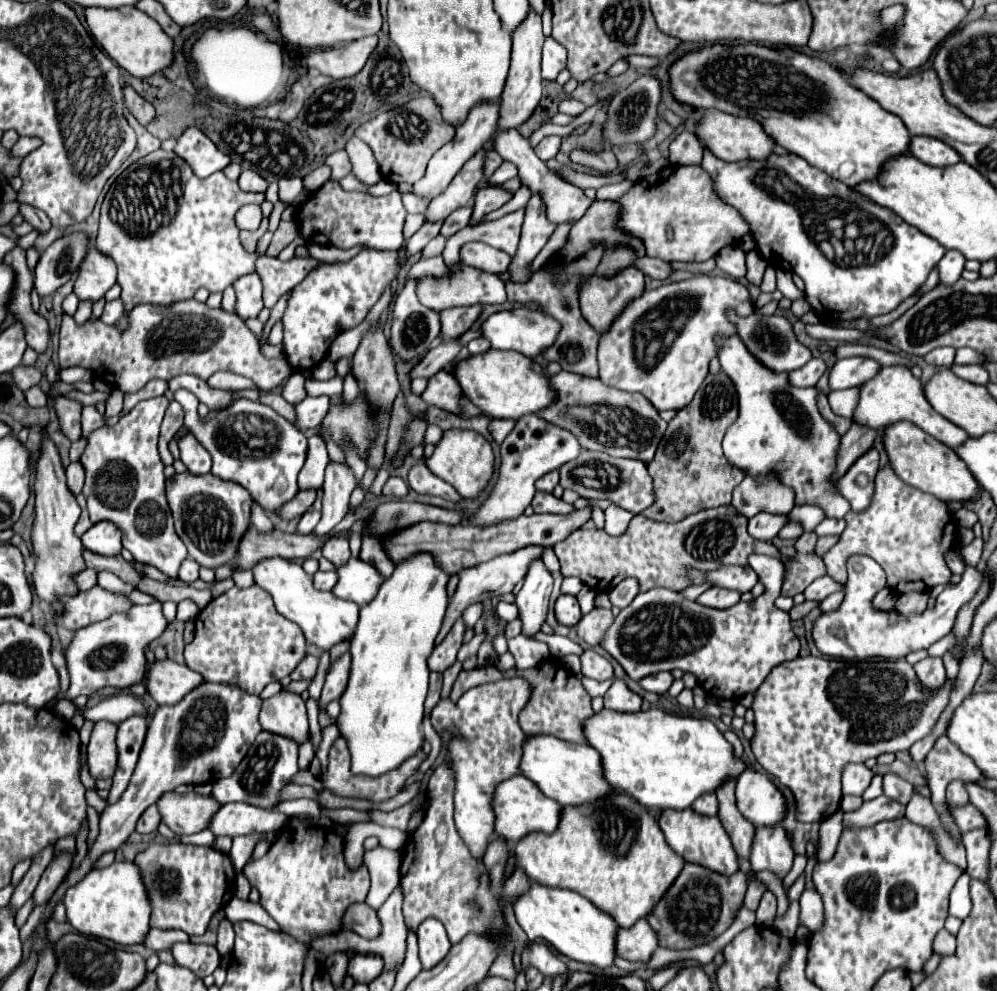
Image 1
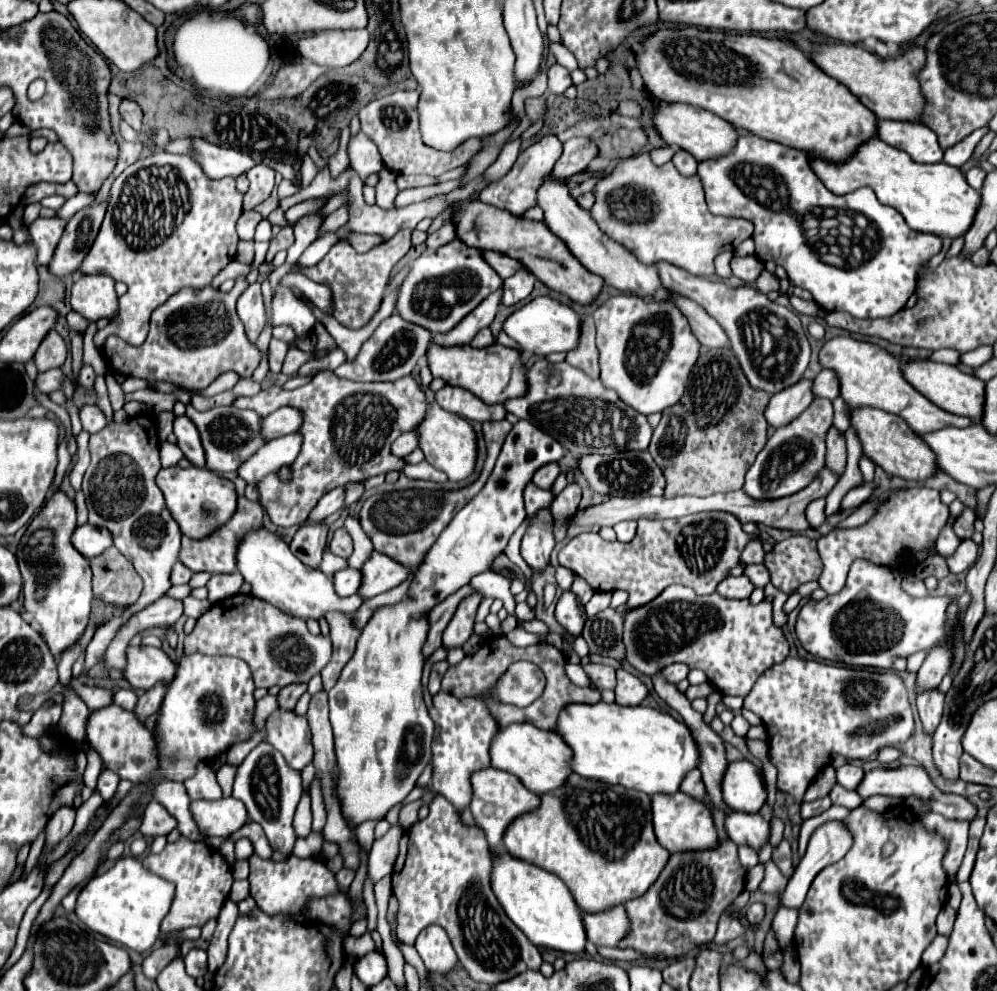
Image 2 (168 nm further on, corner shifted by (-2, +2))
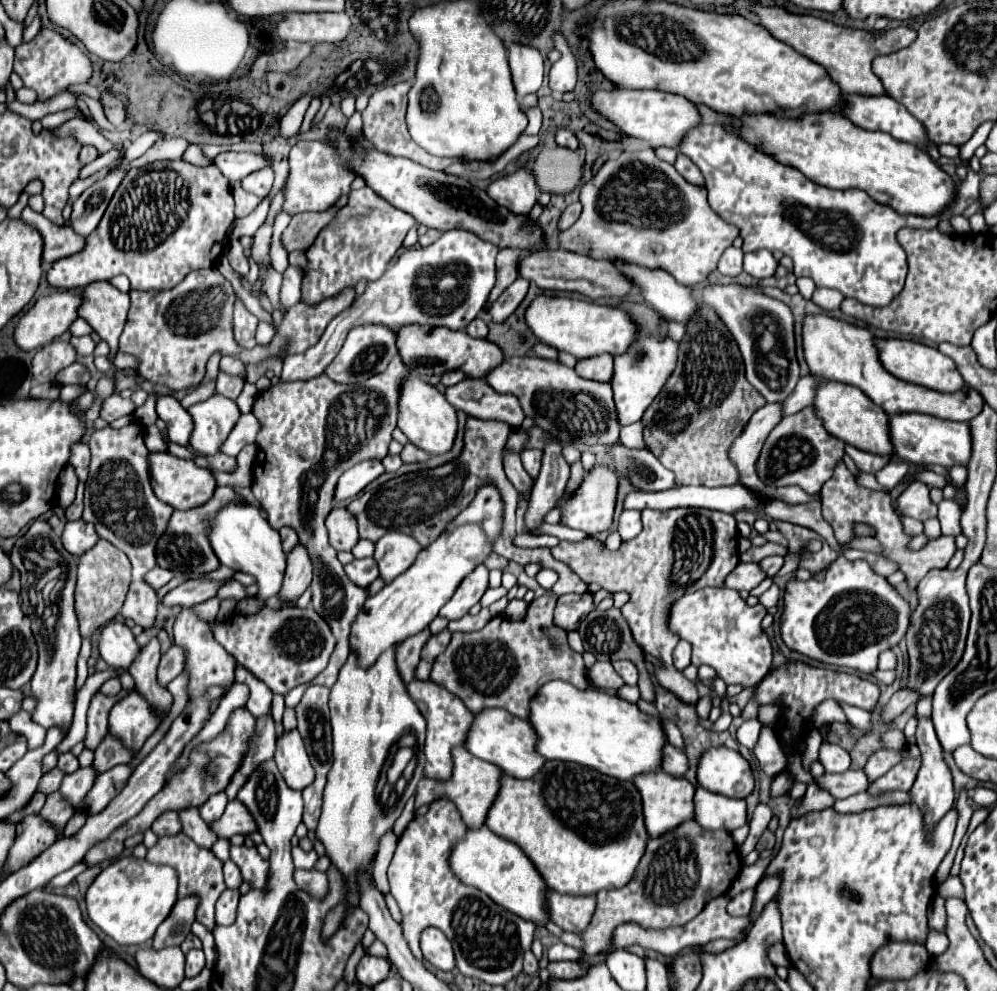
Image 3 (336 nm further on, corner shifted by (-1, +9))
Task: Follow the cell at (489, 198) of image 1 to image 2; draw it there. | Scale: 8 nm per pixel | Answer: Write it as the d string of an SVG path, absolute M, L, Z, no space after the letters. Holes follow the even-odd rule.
M552 134L542 136L542 138L536 140L534 144L530 144L526 150L522 150L520 156L518 156L518 160L514 162L512 170L510 170L504 178L500 178L500 180L492 182L490 186L486 186L486 188L480 192L478 198L480 198L484 204L496 206L496 208L506 208L508 212L512 212L512 214L516 214L516 216L524 214L528 208L536 206L538 188L542 186L544 178L548 176L548 172L552 170L552 166L554 166L556 160L560 158L560 154L562 154L562 142L560 142L556 136L552 136Z

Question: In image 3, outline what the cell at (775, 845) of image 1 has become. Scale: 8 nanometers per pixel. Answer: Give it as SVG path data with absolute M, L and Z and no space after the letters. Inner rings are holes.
M703 787L695 793L695 819L707 829L735 831L747 825L747 805L743 799L727 799Z

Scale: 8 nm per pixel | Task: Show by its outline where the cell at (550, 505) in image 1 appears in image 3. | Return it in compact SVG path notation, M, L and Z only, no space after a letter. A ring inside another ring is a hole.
M505 451L505 455L503 455L503 467L505 467L507 479L513 483L513 487L517 489L519 495L525 495L527 491L531 491L531 487L533 487L535 481L533 481L533 479L529 477L529 473L523 469L519 455Z

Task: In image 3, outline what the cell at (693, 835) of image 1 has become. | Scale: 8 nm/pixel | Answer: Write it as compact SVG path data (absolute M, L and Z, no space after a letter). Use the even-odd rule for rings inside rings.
M665 771L659 773L647 773L637 775L635 785L641 791L643 797L643 815L645 815L645 827L651 837L661 837L667 831L673 831L671 827L679 827L681 823L695 819L695 787L687 779L675 779L671 775L665 775Z

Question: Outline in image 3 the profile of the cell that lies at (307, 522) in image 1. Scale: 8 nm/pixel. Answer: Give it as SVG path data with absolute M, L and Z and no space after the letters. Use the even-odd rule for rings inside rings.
M377 459L357 463L355 467L347 469L347 471L339 477L339 481L337 481L335 501L345 501L345 499L355 497L361 489L365 489L365 487L367 487L373 479L377 479L383 471L385 471L385 469L383 469L381 461L377 461Z

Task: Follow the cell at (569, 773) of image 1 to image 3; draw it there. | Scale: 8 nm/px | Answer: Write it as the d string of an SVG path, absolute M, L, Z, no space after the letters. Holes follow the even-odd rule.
M491 709L475 717L475 727L471 727L471 735L465 749L475 757L501 767L505 775L517 779L531 779L539 773L539 767L543 767L547 761L543 755L537 753L537 743L539 735L529 721L519 719L503 709Z

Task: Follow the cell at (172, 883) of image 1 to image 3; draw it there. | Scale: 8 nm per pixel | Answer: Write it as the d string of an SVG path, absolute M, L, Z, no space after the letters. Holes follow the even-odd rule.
M177 833L177 835L171 835L171 837L161 837L157 841L157 845L149 849L147 861L155 863L155 865L169 865L169 867L177 869L177 875L179 875L177 897L183 899L183 897L195 895L199 899L197 921L201 925L205 925L209 931L213 931L215 929L215 901L227 889L225 881L223 881L223 863L213 855L213 851L197 847L195 843L191 843L191 839L187 835Z

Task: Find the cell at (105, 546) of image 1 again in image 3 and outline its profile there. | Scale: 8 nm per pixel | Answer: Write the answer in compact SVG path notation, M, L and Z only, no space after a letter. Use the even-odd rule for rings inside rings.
M79 519L79 521L67 521L61 539L67 551L71 551L73 555L83 555L99 541L99 535L91 523Z

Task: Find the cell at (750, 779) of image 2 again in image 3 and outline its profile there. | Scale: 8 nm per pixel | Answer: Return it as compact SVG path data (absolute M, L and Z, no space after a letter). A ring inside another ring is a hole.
M713 747L703 753L697 781L709 791L733 799L747 799L755 789L749 763L739 751L731 751L727 747Z

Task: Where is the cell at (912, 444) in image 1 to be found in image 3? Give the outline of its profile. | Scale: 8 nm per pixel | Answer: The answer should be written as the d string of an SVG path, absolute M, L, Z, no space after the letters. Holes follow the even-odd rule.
M821 381L817 399L815 399L815 409L817 415L825 421L825 427L831 435L839 437L847 445L853 445L857 449L875 453L875 455L887 455L893 457L893 447L891 447L891 431L889 431L889 415L875 405L863 391L843 385L843 383L831 383L831 381Z

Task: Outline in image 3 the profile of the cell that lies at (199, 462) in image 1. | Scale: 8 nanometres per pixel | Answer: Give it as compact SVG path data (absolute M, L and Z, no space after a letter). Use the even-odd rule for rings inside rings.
M169 395L157 399L157 415L167 423L167 435L173 443L187 447L193 431L191 415L181 407L181 403Z

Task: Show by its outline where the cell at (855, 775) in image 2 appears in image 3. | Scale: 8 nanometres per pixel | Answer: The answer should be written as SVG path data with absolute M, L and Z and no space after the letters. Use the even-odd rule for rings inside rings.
M823 743L819 749L819 761L823 763L827 773L843 773L849 769L851 765L851 757L845 749L841 749L839 745L833 743Z

